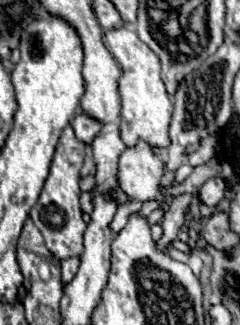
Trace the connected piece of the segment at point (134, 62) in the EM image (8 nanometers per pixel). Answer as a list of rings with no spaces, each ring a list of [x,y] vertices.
[[[122,27],[104,33],[104,43],[116,63],[124,69],[120,77],[120,97],[122,97],[122,139],[128,147],[136,147],[138,141],[146,141],[152,147],[166,149],[170,145],[168,127],[174,105],[160,77],[160,59],[158,55],[136,35],[132,27]]]

